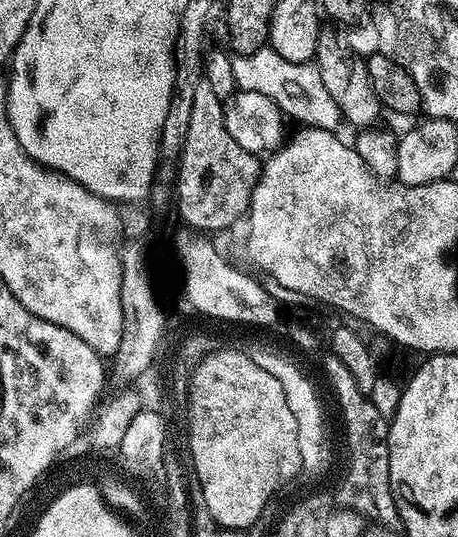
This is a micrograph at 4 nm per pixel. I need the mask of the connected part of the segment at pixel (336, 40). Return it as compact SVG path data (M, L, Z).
M334 26L322 27L314 60L324 87L328 89L328 94L332 94L332 102L336 102L339 117L345 123L347 120L354 130L365 130L379 123L378 115L383 115L384 109L376 98L376 90L372 90L372 78L368 78L365 59L349 47L343 33L337 30Z

